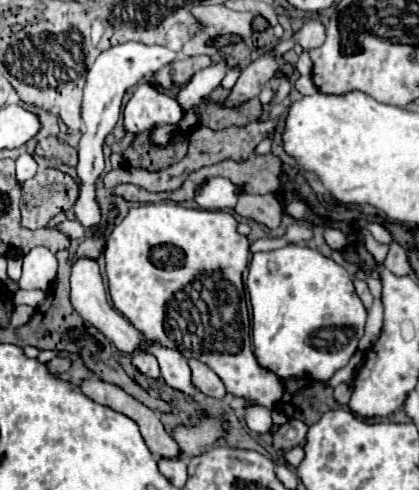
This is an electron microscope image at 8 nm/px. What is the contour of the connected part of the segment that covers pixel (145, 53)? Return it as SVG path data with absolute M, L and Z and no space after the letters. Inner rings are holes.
M128 41L128 43L116 45L116 47L108 49L106 53L102 53L96 59L96 63L92 65L92 69L88 71L88 79L86 79L86 87L84 87L84 101L82 101L84 133L82 133L82 139L78 145L78 165L76 165L78 179L80 179L80 193L72 207L76 221L86 229L88 235L92 235L94 229L102 223L102 211L96 201L96 181L98 181L100 173L104 171L102 145L104 145L106 135L112 133L112 129L116 127L116 123L120 119L122 97L130 87L138 85L138 81L142 81L150 73L156 73L166 63L172 63L176 57L178 57L178 53L168 47Z

